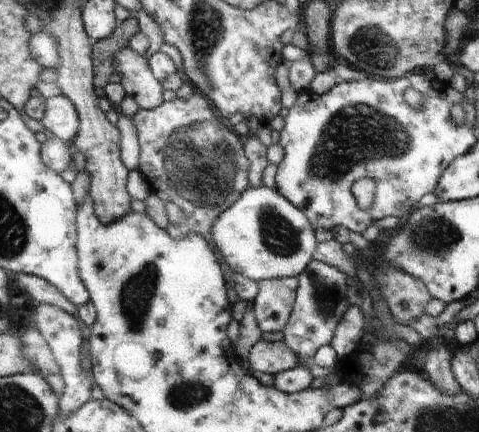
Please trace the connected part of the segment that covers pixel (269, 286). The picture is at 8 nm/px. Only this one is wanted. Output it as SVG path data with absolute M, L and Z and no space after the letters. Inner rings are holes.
M273 278L257 282L257 293L252 300L257 323L262 332L282 331L287 325L296 298L298 279Z

